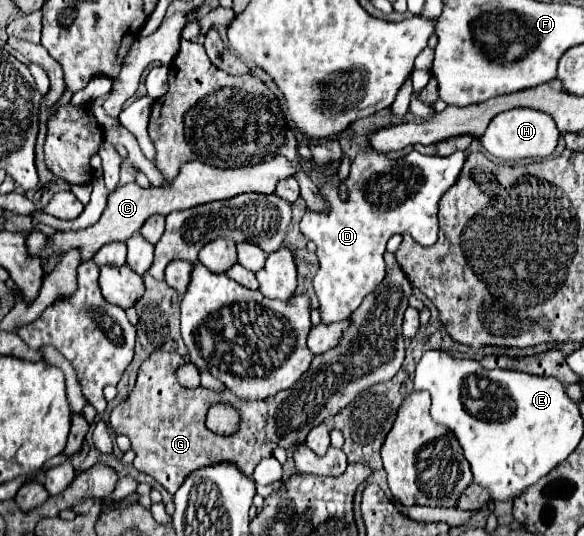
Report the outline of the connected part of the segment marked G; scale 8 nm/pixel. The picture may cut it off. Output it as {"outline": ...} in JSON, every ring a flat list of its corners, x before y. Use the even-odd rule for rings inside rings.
{"outline":[[385,253,385,263,387,277,353,311,349,317,351,323,341,335,339,345,313,357,309,369,299,377,297,385,277,393,275,397,263,401,245,401,233,395,229,389,221,393,205,387,185,389,175,377,185,359,177,353,151,353,139,367,135,387,111,411,109,417,113,433,127,435,131,439,137,455,133,467,151,475,171,495,175,495,175,491,193,471,225,461,237,465,243,475,251,477,255,465,269,457,275,447,291,449,305,443,305,437,313,427,337,415,357,397,357,393,375,383,393,379,405,357,401,321,409,305,407,297,411,295,411,285,391,253],[219,401,231,403,241,411,241,427,231,437,221,437,205,427,207,409]]}

